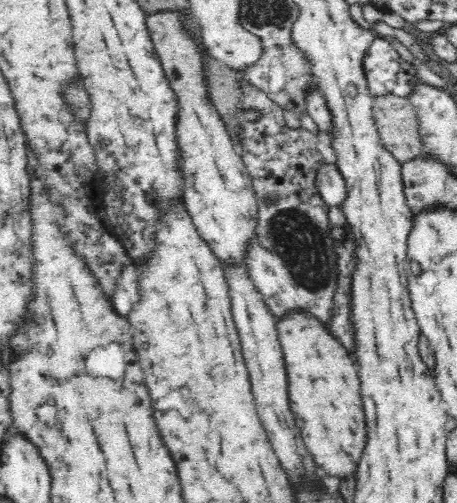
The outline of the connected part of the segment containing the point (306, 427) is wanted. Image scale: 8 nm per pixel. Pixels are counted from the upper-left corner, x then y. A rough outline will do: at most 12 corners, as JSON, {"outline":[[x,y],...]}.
{"outline":[[316,319],[278,322],[291,409],[315,463],[356,476],[358,367]]}

